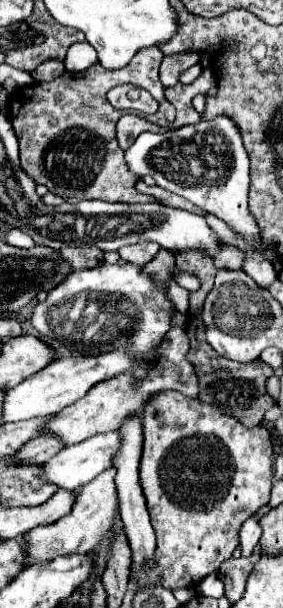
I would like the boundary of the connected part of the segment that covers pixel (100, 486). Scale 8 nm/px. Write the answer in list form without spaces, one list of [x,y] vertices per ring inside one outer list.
[[[105,470],[93,482],[77,490],[75,506],[67,516],[63,516],[53,524],[37,526],[27,534],[27,558],[25,558],[27,566],[33,562],[53,560],[55,556],[61,554],[93,550],[111,532],[117,518],[119,518],[119,496],[115,490],[115,470]]]

